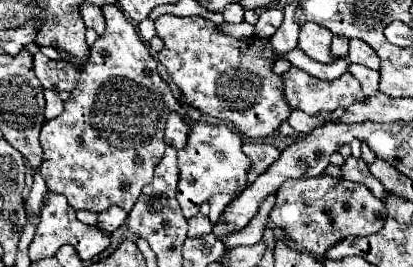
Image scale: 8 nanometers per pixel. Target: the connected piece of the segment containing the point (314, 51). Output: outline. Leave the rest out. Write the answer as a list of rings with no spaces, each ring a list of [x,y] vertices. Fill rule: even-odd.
[[[307,22],[301,26],[298,47],[319,63],[333,63],[337,57],[331,55],[331,39],[333,33],[327,27]]]

